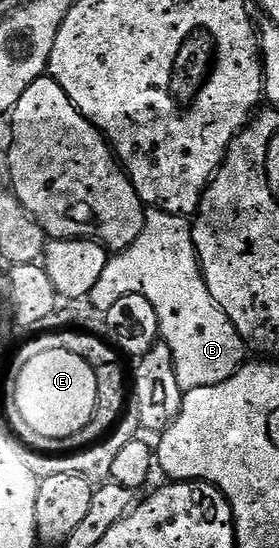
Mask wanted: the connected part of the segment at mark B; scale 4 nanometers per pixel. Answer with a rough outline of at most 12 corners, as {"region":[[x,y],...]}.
{"region":[[149,209],[113,253],[90,302],[106,312],[128,282],[154,293],[162,340],[187,391],[246,361],[210,296],[183,214]]}

